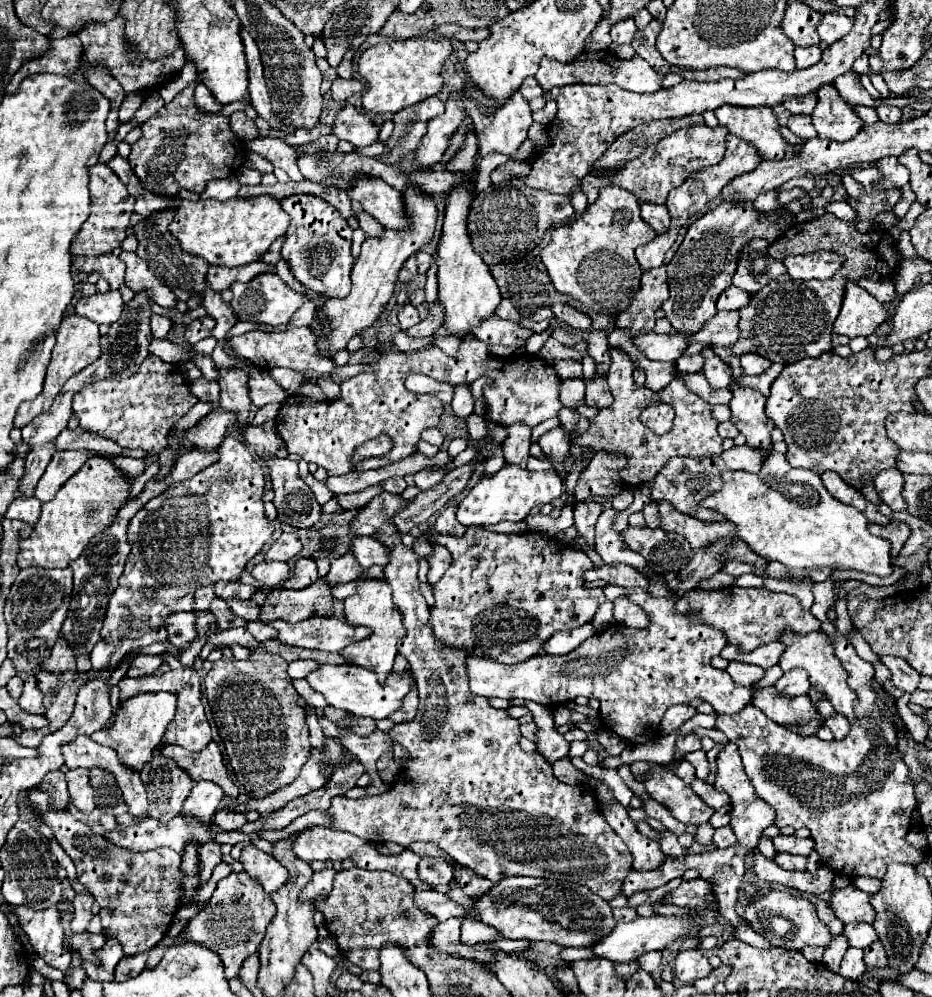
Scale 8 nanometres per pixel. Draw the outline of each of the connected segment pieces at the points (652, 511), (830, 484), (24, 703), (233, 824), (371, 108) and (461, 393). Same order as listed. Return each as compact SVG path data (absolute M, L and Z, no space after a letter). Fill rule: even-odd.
M651 501L648 505L643 509L643 515L646 522L646 526L652 529L659 528L660 519L658 513L658 502Z
M824 472L822 474L822 482L826 486L826 490L836 498L840 500L842 504L848 504L848 506L856 506L856 508L866 508L868 502L860 496L858 490L854 490L852 486L848 486L840 476L836 476L836 472ZM864 500L864 502L862 502ZM864 504L864 506L862 506Z
M28 676L24 680L24 690L22 690L22 696L18 698L18 704L22 706L22 710L30 712L30 714L44 714L44 704L42 704L42 690L38 688L38 680L36 676Z
M220 808L220 810L214 814L214 822L216 822L222 830L238 830L238 828L244 826L248 820L246 820L246 814L238 814L238 812Z
M406 38L370 46L358 58L358 72L368 82L362 96L362 108L372 114L396 114L402 108L438 94L442 90L440 70L450 52L450 40L432 38Z
M468 384L454 386L454 400L452 400L452 410L460 418L468 418L474 412L474 398L472 390Z

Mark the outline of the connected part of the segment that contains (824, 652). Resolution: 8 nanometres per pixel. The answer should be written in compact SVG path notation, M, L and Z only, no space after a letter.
M786 630L782 634L782 642L786 644L786 652L780 658L780 666L784 672L792 670L792 668L804 668L808 672L808 680L812 684L812 688L818 688L818 692L822 692L834 706L836 712L844 714L852 724L856 720L854 714L854 704L858 702L858 694L848 686L848 672L842 670L842 662L834 656L834 646L830 644L830 640L826 640L828 636L824 632L810 632L806 636L794 634L790 630Z

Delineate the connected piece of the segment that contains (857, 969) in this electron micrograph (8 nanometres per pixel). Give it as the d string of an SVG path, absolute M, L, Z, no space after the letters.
M848 948L846 954L844 954L844 958L842 958L840 974L844 978L848 978L848 980L856 980L866 970L862 956L864 956L864 950L860 950L860 948Z

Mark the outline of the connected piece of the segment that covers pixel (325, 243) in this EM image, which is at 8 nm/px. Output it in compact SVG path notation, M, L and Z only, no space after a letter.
M294 194L280 204L292 218L282 244L282 258L288 262L292 276L308 290L322 292L330 298L344 298L350 292L350 268L354 264L350 252L352 228L348 222L332 204L312 194Z

